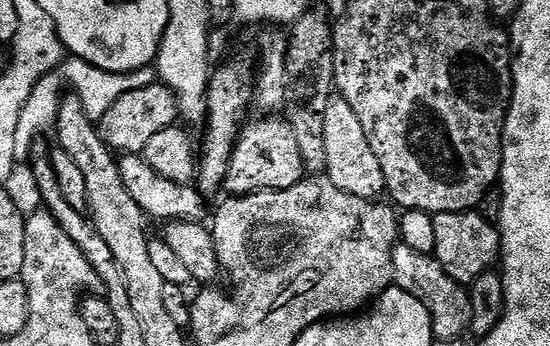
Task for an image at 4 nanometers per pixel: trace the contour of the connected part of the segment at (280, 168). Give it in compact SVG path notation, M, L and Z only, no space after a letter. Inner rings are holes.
M291 120L268 121L265 125L245 124L240 130L240 138L234 147L234 155L230 159L230 171L226 171L223 192L234 197L245 197L262 189L289 189L305 180L302 151L298 151L296 130Z

